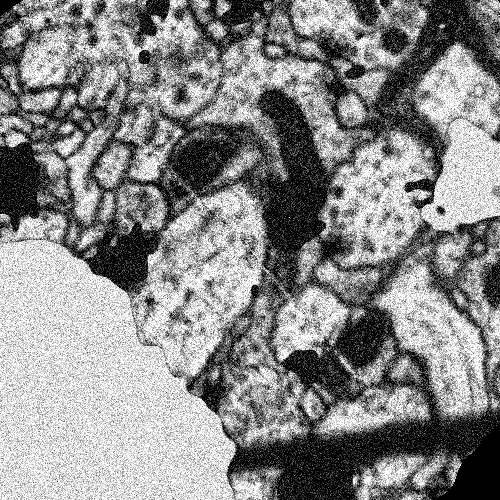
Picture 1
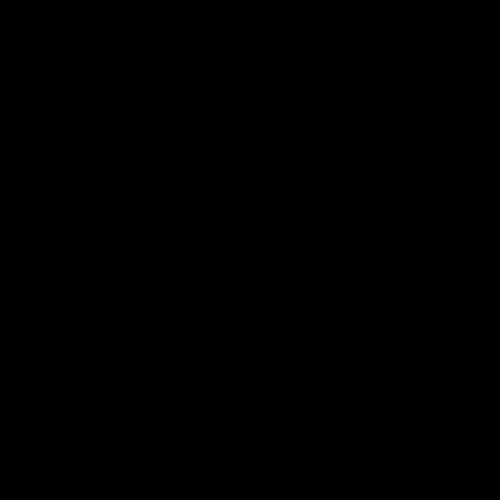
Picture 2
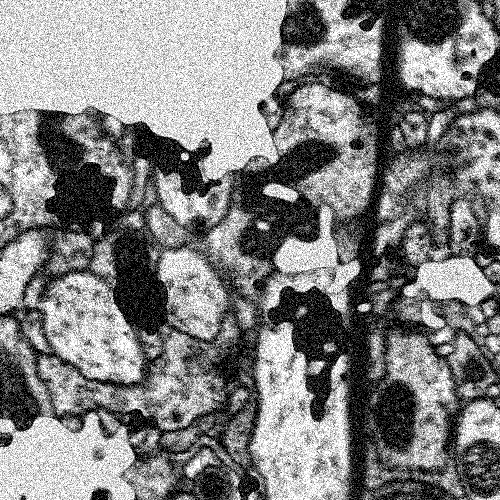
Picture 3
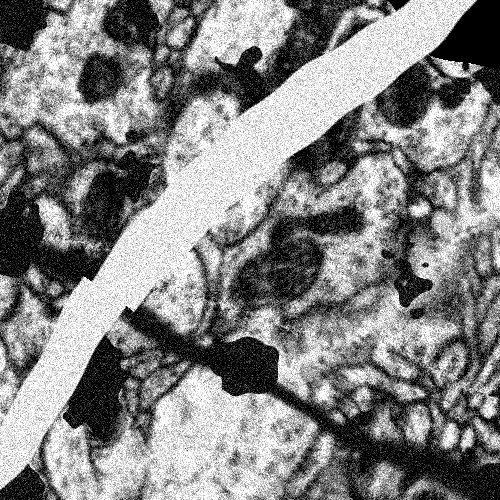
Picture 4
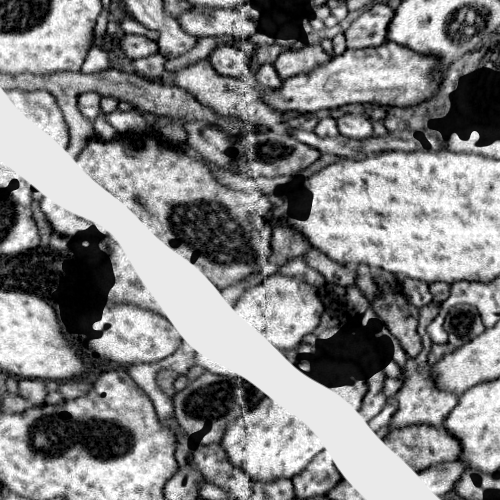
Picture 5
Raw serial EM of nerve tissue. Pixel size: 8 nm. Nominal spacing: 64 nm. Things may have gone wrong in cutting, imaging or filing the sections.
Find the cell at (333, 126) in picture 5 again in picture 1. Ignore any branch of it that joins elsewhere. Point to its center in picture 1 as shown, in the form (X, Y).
(89, 237)

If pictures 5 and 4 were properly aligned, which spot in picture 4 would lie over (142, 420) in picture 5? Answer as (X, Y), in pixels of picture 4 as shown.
(111, 123)

